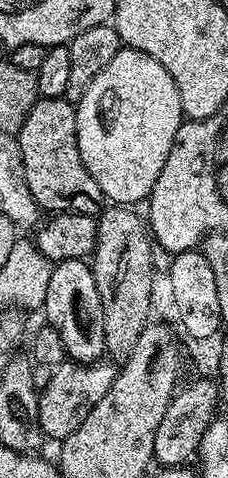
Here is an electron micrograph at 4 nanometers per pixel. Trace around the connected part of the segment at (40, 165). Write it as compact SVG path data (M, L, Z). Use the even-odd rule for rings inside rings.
M37 97L26 124L18 135L22 164L26 172L26 184L30 184L30 196L44 212L82 212L99 215L106 206L102 188L94 184L94 176L86 172L82 156L78 152L76 135L76 107L65 98Z

